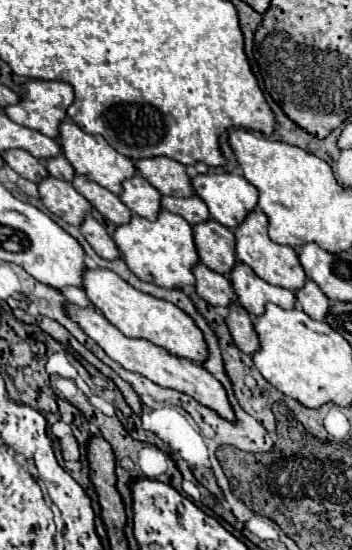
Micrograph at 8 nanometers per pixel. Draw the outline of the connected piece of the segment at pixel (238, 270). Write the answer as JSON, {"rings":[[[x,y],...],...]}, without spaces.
{"rings":[[[238,262],[232,272],[230,272],[230,282],[232,282],[232,288],[238,296],[238,302],[240,306],[248,312],[248,314],[254,314],[254,316],[260,316],[264,312],[264,306],[268,302],[280,306],[280,308],[294,308],[294,294],[286,288],[280,288],[280,286],[272,286],[264,280],[260,280],[258,276],[254,276],[252,268]]]}

